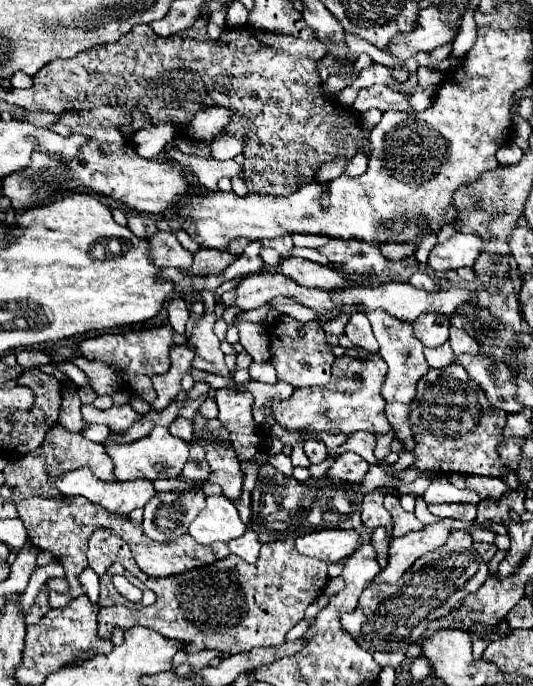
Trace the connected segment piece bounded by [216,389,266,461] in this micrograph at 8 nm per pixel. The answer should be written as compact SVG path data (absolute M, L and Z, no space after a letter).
M218 389L216 403L220 409L218 419L228 429L230 443L234 445L238 459L240 461L252 459L254 453L266 445L266 441L262 439L262 435L256 429L254 419L252 419L254 397L250 393L236 393L232 389Z

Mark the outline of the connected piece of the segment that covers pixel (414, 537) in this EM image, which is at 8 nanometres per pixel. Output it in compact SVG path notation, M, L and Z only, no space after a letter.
M440 519L434 525L424 525L418 531L410 531L408 535L394 537L388 549L388 567L380 571L380 575L374 581L388 581L396 583L400 575L422 555L442 547L446 539L450 537L452 531L452 521L454 519Z

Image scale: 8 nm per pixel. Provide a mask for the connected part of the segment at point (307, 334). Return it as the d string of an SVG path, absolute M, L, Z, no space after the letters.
M282 315L272 329L270 335L270 349L272 349L272 359L270 363L276 367L278 379L294 385L294 387L306 387L306 385L328 385L332 377L332 363L334 355L332 349L326 345L326 333L320 329L316 321L300 323L288 315Z

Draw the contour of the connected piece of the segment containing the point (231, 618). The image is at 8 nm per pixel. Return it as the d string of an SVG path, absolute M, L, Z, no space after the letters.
M96 531L89 539L87 561L88 566L94 569L99 577L106 573L112 563L122 563L126 571L130 571L134 577L140 577L140 581L158 595L154 605L144 607L140 611L134 611L128 607L118 607L118 605L100 607L100 611L98 611L98 635L100 637L104 637L104 639L110 637L114 627L128 629L134 625L142 625L142 627L148 627L148 629L152 629L168 639L184 643L182 651L186 651L186 653L216 649L216 651L222 651L226 655L236 655L242 651L250 651L254 647L282 645L286 641L286 633L298 621L304 619L306 607L318 595L324 593L324 587L328 583L328 571L326 571L328 565L320 559L312 559L308 555L302 555L294 547L294 539L282 539L282 541L272 541L272 543L262 545L260 557L256 563L246 563L244 559L240 559L236 555L228 555L226 559L210 563L206 567L190 569L186 573L178 573L178 575L170 575L170 577L148 577L136 567L128 545L118 535L114 535L112 531Z

